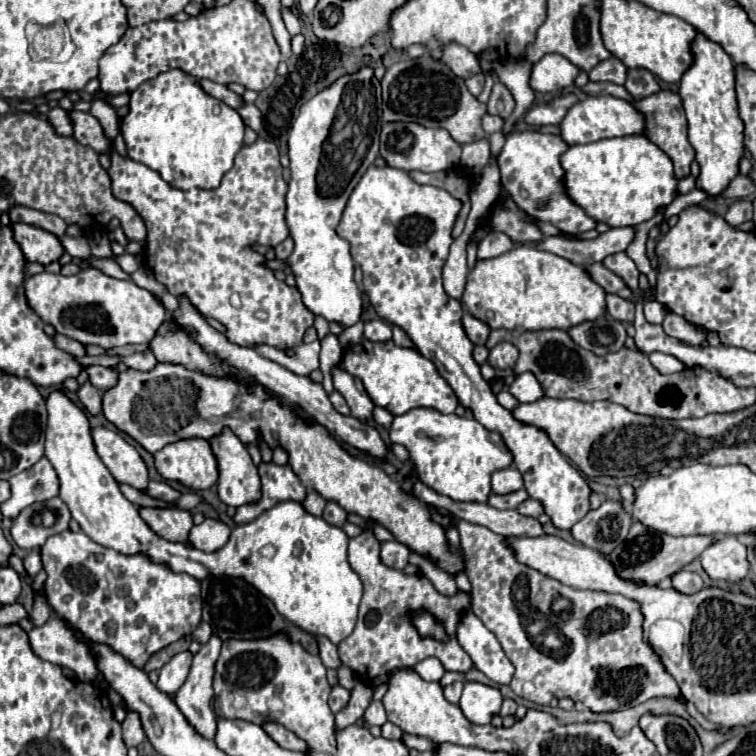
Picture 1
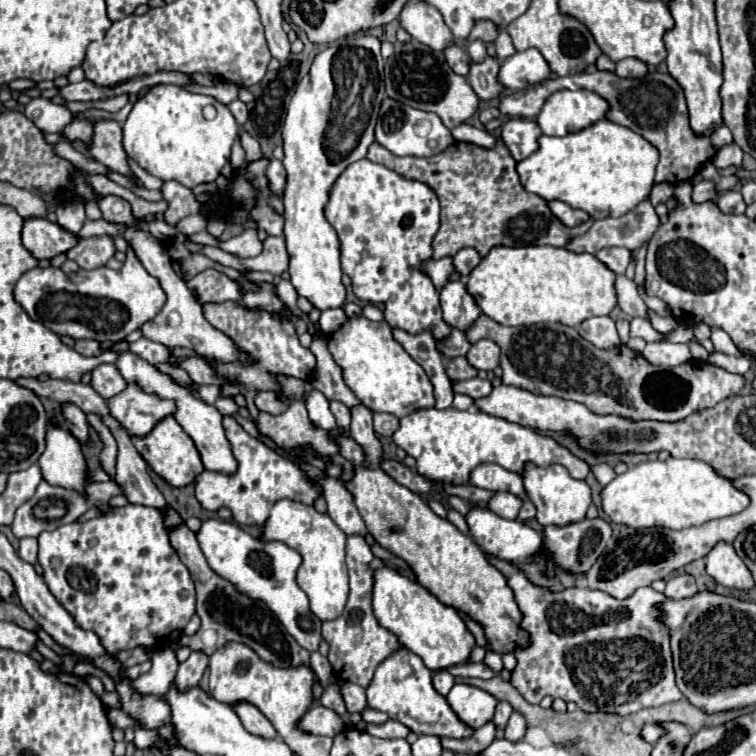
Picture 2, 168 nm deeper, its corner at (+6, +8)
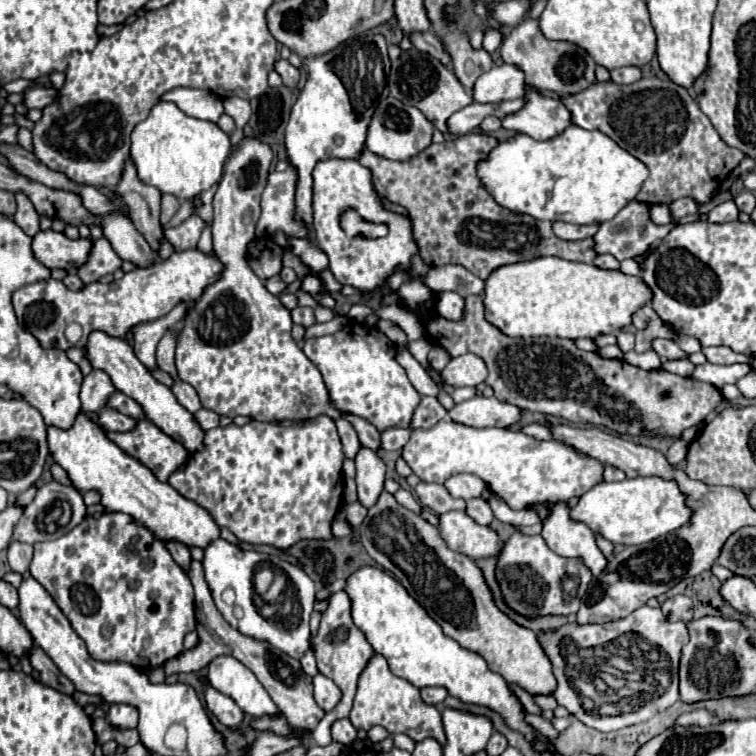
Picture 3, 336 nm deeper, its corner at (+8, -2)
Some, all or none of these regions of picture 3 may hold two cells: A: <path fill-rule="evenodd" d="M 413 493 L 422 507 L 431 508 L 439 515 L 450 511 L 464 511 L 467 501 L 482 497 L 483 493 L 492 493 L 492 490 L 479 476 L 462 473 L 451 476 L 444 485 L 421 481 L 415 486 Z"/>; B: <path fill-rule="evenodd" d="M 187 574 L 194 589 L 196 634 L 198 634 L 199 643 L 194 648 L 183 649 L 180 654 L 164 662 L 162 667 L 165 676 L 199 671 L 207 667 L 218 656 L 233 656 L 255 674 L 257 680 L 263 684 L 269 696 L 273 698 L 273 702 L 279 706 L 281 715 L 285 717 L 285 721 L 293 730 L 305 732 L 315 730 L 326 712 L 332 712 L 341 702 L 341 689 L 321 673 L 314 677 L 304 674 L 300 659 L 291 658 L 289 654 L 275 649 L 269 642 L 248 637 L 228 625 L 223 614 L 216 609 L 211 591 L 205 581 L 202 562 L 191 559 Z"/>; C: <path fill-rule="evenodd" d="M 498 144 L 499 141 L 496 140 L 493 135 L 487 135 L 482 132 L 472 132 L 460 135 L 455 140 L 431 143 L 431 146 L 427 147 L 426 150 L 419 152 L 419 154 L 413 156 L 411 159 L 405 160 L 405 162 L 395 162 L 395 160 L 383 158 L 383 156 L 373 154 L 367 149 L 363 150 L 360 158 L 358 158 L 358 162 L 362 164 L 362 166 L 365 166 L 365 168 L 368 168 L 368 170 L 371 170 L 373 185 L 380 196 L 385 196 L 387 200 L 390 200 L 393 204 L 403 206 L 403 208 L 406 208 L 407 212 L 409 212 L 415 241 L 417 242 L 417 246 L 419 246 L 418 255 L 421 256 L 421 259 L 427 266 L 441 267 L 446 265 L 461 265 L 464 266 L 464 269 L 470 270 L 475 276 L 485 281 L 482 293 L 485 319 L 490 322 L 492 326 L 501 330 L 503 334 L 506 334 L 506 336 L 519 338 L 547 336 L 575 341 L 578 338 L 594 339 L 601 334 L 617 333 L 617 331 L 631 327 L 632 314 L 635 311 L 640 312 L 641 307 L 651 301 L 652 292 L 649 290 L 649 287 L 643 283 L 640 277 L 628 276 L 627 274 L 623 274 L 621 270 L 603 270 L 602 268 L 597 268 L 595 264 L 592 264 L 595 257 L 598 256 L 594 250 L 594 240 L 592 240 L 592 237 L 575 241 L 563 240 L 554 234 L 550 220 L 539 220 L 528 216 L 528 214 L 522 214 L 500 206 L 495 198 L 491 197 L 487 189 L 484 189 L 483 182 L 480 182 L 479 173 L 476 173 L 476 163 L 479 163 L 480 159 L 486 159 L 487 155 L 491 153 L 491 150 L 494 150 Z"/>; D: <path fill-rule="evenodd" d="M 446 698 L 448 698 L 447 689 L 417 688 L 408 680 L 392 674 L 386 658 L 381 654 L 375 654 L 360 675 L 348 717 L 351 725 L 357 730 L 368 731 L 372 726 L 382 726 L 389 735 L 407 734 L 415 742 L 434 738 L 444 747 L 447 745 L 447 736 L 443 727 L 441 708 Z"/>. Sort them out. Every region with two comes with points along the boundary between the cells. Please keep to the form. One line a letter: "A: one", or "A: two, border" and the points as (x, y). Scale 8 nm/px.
A: two, border (444, 484), (455, 497), (460, 497), (466, 501)
B: two, border (312, 677), (313, 697), (325, 712)
C: two, border (591, 263), (550, 255), (539, 256), (530, 260), (499, 265), (486, 280)
D: two, border (420, 689), (420, 697), (424, 701), (440, 708)

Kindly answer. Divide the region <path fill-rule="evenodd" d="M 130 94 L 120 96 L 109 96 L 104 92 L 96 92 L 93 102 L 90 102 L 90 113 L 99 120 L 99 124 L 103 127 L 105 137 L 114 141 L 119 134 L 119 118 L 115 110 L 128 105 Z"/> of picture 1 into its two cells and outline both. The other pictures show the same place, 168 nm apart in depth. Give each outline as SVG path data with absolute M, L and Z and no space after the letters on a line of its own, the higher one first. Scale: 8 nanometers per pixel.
M96 92L94 94L94 99L101 98L102 100L105 100L106 102L109 102L113 108L120 108L123 106L128 105L128 100L130 100L130 94L123 94L120 96L109 96L108 94L104 94L104 92Z
M101 98L93 99L93 102L90 102L90 104L90 113L95 116L96 120L99 120L105 137L114 141L120 130L119 118L115 112L116 108L113 108L109 102Z

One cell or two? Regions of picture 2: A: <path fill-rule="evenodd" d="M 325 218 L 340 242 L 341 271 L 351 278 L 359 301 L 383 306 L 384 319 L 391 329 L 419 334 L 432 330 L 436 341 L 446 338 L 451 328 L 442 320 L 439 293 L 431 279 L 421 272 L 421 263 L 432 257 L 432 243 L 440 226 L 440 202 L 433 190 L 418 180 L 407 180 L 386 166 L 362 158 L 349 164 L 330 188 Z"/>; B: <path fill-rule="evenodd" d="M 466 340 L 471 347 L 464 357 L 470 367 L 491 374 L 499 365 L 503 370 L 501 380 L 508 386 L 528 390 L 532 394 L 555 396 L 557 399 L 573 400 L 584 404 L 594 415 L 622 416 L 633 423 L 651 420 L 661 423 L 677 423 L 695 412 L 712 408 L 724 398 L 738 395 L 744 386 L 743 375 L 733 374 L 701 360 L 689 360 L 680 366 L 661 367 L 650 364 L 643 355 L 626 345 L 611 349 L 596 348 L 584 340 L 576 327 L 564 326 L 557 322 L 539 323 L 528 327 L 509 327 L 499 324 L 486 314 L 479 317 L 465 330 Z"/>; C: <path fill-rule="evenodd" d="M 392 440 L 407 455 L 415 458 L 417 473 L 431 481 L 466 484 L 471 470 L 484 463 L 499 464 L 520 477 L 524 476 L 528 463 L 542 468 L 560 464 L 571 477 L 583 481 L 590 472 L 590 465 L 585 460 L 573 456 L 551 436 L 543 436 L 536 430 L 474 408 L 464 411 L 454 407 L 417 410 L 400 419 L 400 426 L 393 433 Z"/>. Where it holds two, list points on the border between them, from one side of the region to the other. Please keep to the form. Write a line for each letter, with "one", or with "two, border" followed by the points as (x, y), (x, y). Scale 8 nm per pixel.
A: one
B: two, border (471, 345), (478, 339), (491, 339), (499, 349), (500, 364)
C: one

